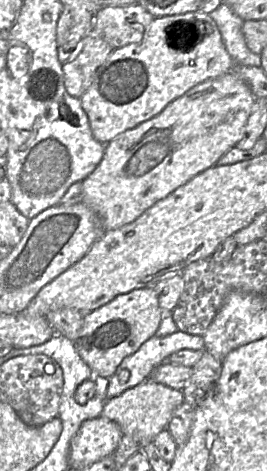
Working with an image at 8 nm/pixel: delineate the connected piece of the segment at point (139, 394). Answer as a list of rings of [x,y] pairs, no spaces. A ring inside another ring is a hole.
[[[148,379],[127,389],[121,395],[108,399],[101,415],[118,423],[123,434],[132,436],[143,449],[148,443],[154,442],[161,431],[168,429],[174,411],[184,401],[185,395],[182,390],[176,390]]]

